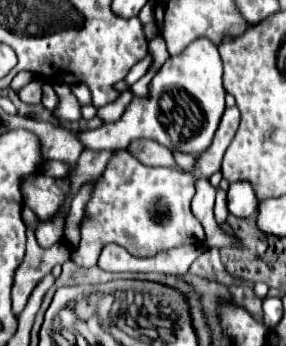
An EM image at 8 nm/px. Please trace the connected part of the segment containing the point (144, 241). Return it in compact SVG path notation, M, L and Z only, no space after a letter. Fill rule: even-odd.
M229 107L223 113L209 151L197 155L195 167L189 171L147 167L139 163L129 151L115 151L101 177L97 177L97 183L93 183L93 195L85 205L85 217L81 223L81 245L75 253L71 253L71 261L79 267L95 267L97 257L107 243L117 243L131 255L143 259L181 245L201 245L205 233L189 207L195 195L195 181L198 178L209 180L221 170L223 155L233 141L237 127L239 109Z

